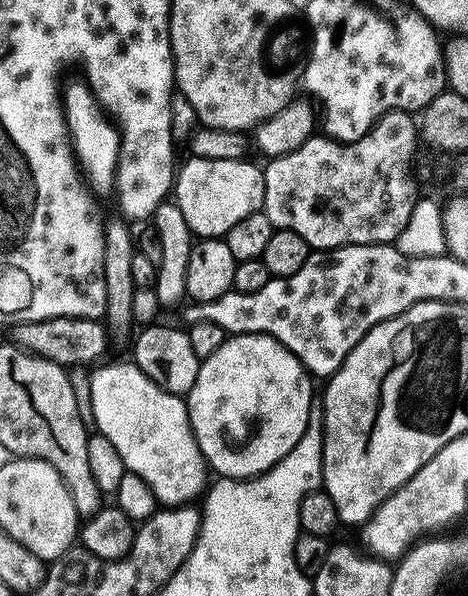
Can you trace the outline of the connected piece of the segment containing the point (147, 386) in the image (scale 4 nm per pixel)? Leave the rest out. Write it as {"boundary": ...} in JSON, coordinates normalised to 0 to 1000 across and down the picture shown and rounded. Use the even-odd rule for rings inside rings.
{"boundary":[[[284,606],[235,611],[199,628],[192,681],[207,727],[241,743],[267,787],[295,795],[344,847],[393,849],[438,824],[449,787],[410,727],[400,676],[312,634]]]}

